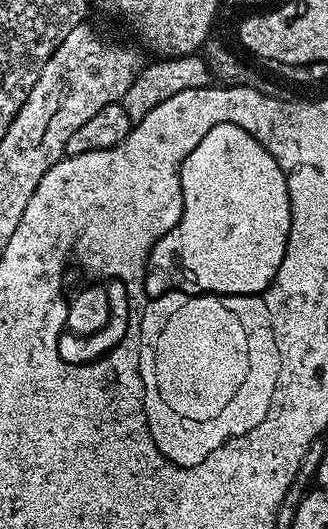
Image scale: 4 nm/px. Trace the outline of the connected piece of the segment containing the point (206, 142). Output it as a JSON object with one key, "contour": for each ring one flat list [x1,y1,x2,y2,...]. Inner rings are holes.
{"contour":[[223,123,202,141,184,159,183,165,180,166,180,184,182,185,182,201,184,208,180,214,180,220,154,245,154,249,148,258,148,269,144,272,144,294,148,297,164,295,168,291,186,291,189,293,207,293,209,295,263,295,268,286,272,284,272,278,276,275,276,263,280,263,280,251,284,251,284,231,288,231,288,199,284,199,284,179,280,179,280,171,276,171,276,163,252,143,252,135,246,133,238,125]]}

